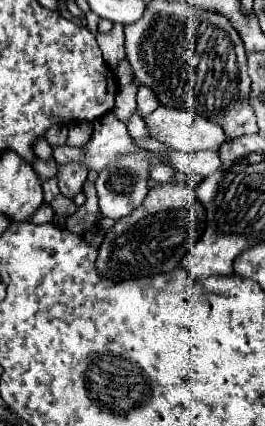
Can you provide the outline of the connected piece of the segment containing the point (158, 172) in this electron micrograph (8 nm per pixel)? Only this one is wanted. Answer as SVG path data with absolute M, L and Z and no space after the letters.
M152 166L152 178L156 182L172 182L174 180L174 170L170 166Z

